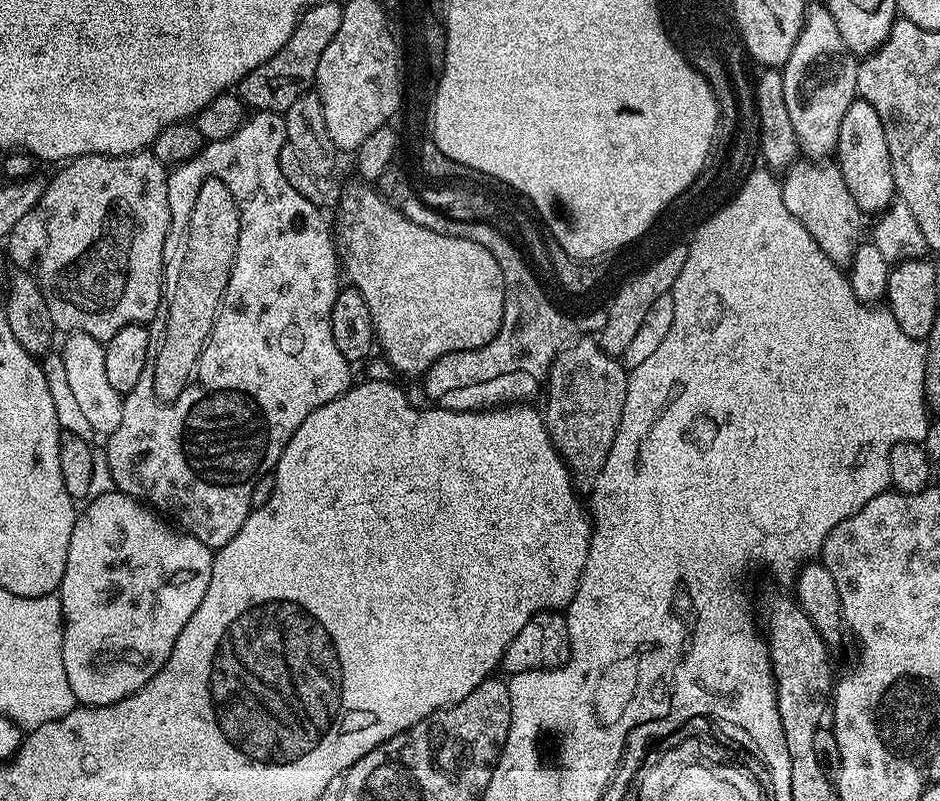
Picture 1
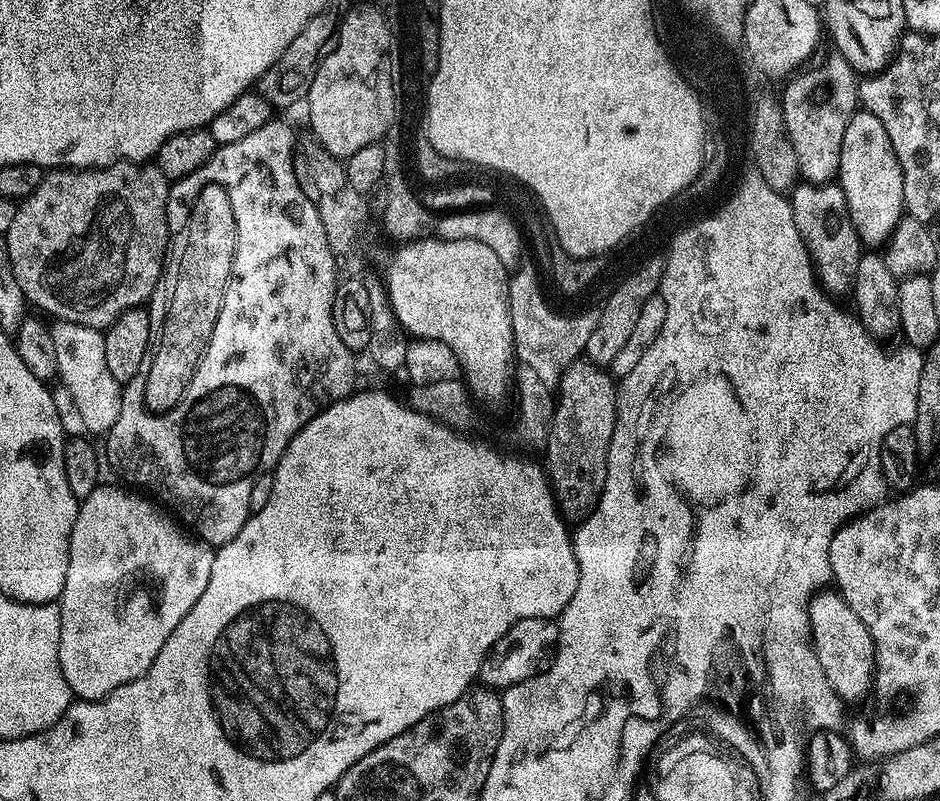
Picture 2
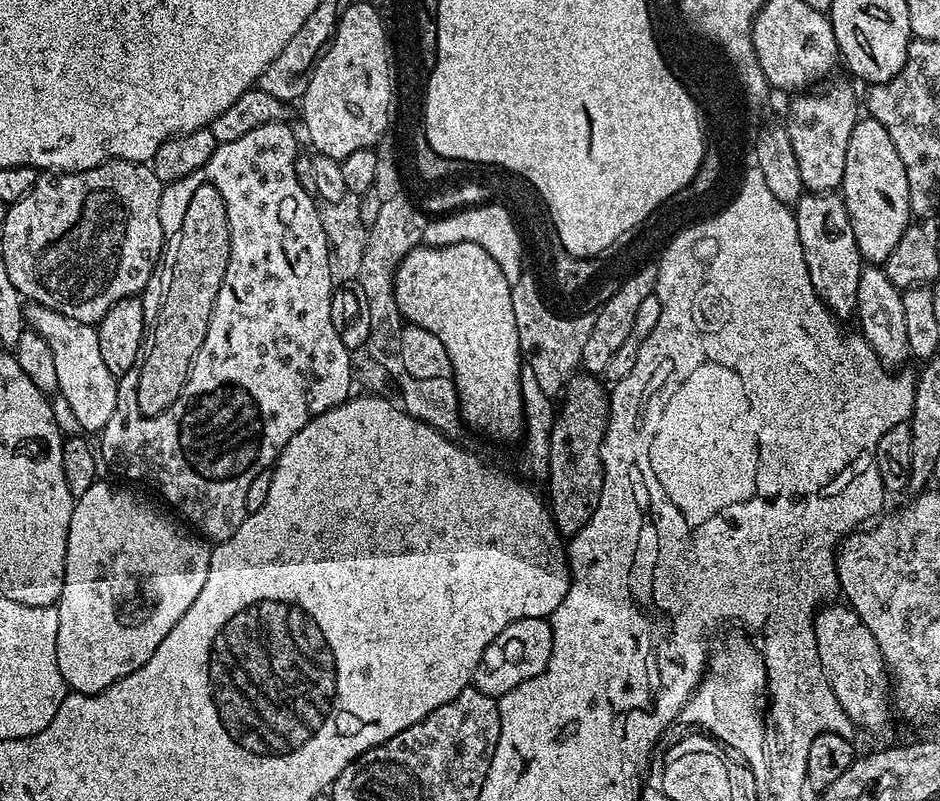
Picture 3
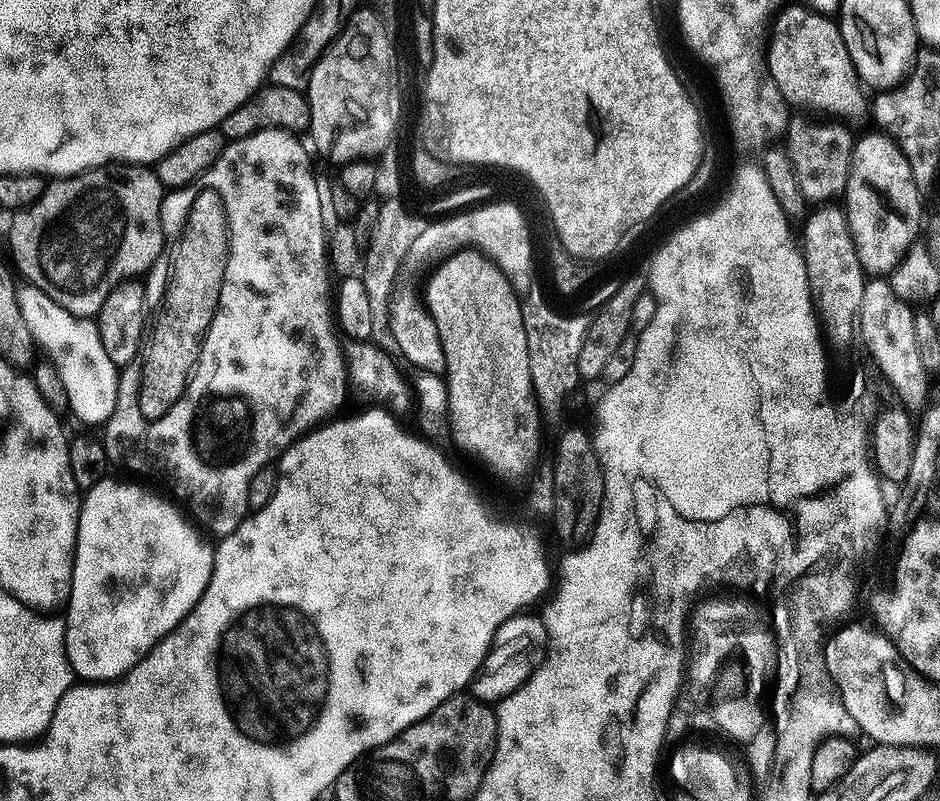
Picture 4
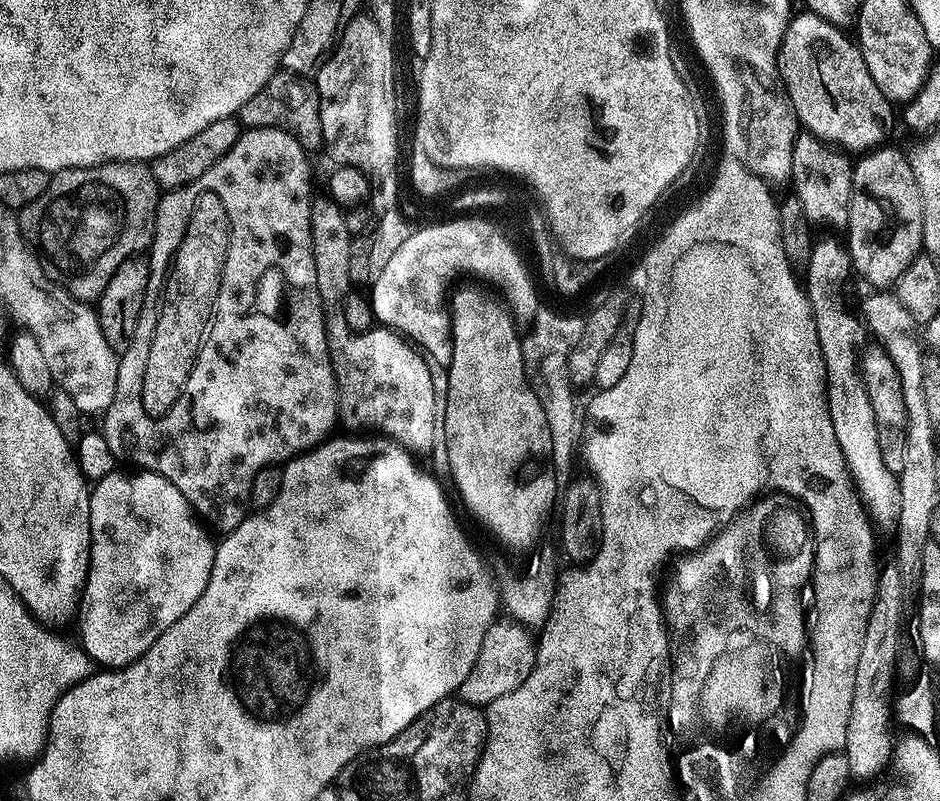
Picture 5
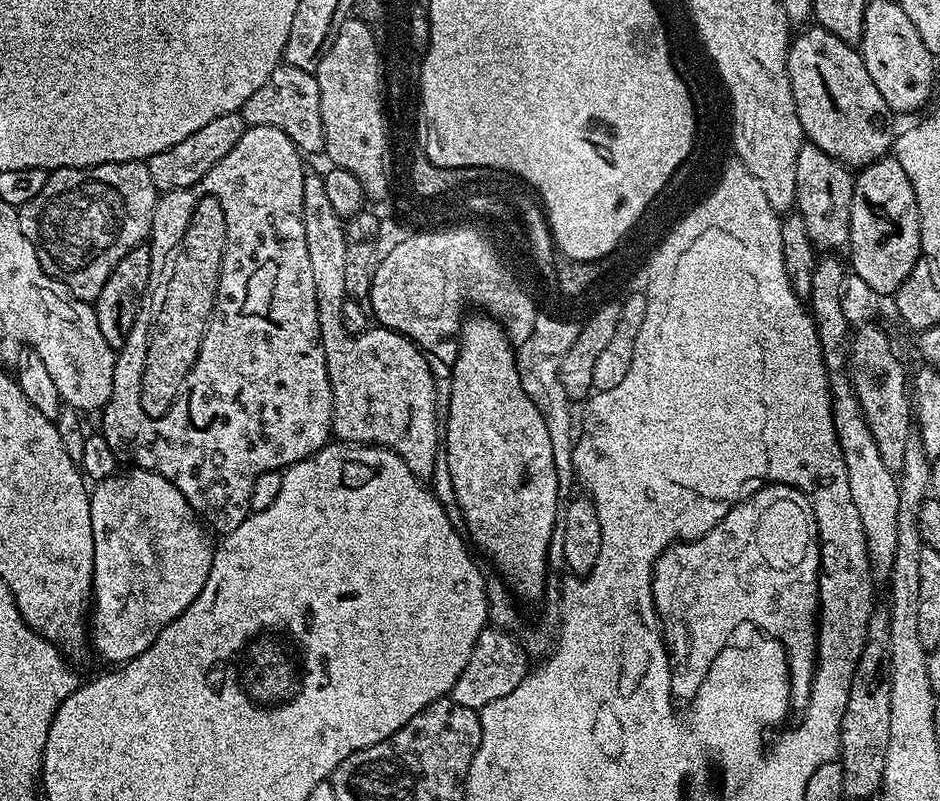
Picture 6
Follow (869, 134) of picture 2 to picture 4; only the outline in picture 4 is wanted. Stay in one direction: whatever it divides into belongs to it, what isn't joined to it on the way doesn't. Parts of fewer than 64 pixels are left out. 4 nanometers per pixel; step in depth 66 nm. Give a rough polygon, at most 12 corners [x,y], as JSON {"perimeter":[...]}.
{"perimeter":[[891,136],[852,146],[842,197],[858,262],[887,277],[917,243],[921,185]]}

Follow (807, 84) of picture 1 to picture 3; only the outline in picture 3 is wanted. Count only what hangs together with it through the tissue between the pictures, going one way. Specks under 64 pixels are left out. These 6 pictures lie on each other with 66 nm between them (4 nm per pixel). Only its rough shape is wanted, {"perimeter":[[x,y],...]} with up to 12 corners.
{"perimeter":[[846,91],[787,105],[787,129],[808,192],[836,192],[856,104]]}

